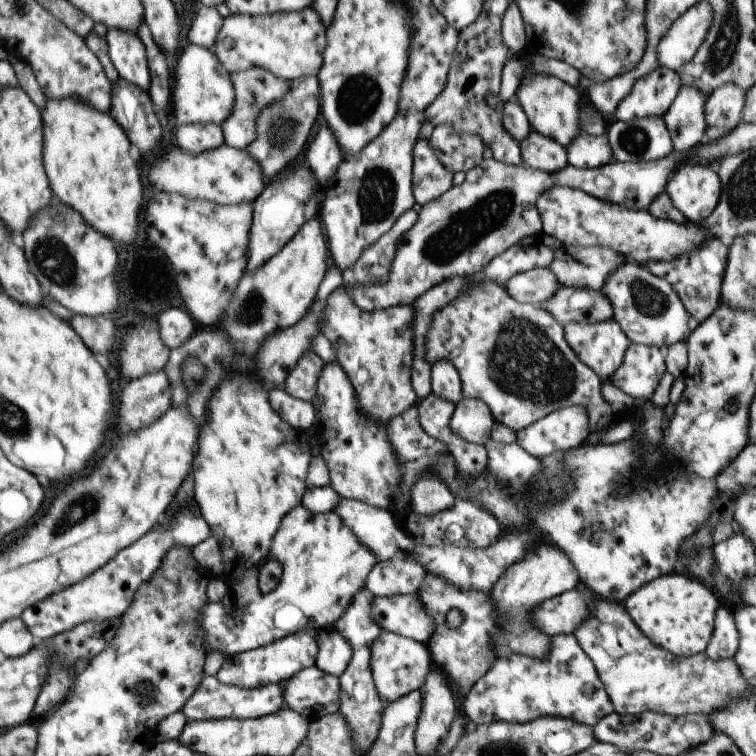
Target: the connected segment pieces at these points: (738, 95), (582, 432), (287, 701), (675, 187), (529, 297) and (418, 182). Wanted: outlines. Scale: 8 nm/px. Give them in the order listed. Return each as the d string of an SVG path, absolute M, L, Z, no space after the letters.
M724 84L713 90L705 101L704 140L715 140L733 130L741 120L745 91L735 84Z
M579 405L567 406L516 432L516 443L527 454L540 458L557 450L578 447L589 434L587 410Z
M315 666L303 668L285 681L283 704L289 710L298 712L309 721L327 714L333 714L339 706L339 679L329 674L323 674Z
M682 163L664 186L668 200L687 221L705 220L720 197L721 182L709 165Z
M539 267L515 274L505 282L504 289L517 302L538 306L551 298L558 287L553 272L548 268Z
M418 138L413 144L412 195L414 202L425 204L452 187L452 172L443 168L427 139Z

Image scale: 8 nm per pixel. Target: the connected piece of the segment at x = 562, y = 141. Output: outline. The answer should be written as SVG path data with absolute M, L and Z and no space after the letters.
M524 72L514 93L518 105L525 113L532 130L565 147L579 132L579 94L558 76Z

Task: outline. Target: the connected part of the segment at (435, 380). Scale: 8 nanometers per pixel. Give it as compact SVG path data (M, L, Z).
M440 360L430 365L430 386L435 396L447 402L456 405L461 399L460 378L449 360Z

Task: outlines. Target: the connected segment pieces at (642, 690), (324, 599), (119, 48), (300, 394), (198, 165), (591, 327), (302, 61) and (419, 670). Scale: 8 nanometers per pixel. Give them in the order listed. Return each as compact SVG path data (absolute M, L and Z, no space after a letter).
M580 581L574 589L589 594L593 609L572 634L593 663L617 714L635 716L653 711L674 717L708 715L721 706L727 706L731 700L747 698L751 694L749 684L744 681L733 657L711 660L704 653L687 658L673 656L651 644L641 634L621 603L596 597Z
M297 505L289 510L280 520L279 526L271 540L269 558L278 560L283 567L277 588L269 594L260 594L257 588L257 570L251 571L251 576L243 580L234 589L217 602L207 602L199 610L199 628L203 630L203 650L206 654L219 652L221 656L232 656L260 646L265 646L274 640L291 635L300 630L329 628L337 618L341 618L343 610L351 604L353 596L363 590L365 581L372 565L377 558L372 556L369 548L365 548L355 538L355 534L341 524L341 518L333 511L321 514L311 514L307 508Z
M107 28L104 36L108 57L118 76L135 84L139 90L149 90L149 70L145 47L139 37L127 30Z
M311 349L305 350L279 387L291 398L310 402L324 362Z
M225 143L196 155L187 154L185 150L173 146L166 150L164 156L155 160L146 178L159 192L175 193L191 200L208 200L219 206L250 204L261 194L267 183L259 164L245 149L237 150Z
M612 318L593 324L568 322L563 325L563 338L577 358L593 370L601 382L607 380L617 370L617 367L623 362L625 350L629 345L629 340L623 334L623 330Z
M307 6L297 12L273 12L261 16L229 14L222 18L211 50L227 74L259 67L285 82L316 76L322 65L325 28L317 10Z
M381 631L369 646L369 670L379 700L386 705L412 690L418 690L433 664L425 643L392 632Z

